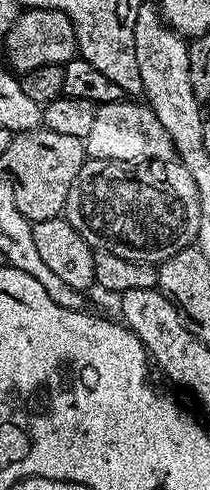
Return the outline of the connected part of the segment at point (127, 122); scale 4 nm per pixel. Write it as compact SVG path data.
M138 101L105 102L96 109L93 126L85 139L85 154L87 158L112 158L118 162L148 163L170 162L176 157L173 140L169 136L169 132L165 132L165 128L161 128L161 120L157 120L157 116L152 112L150 106L146 104L138 106L135 102Z

